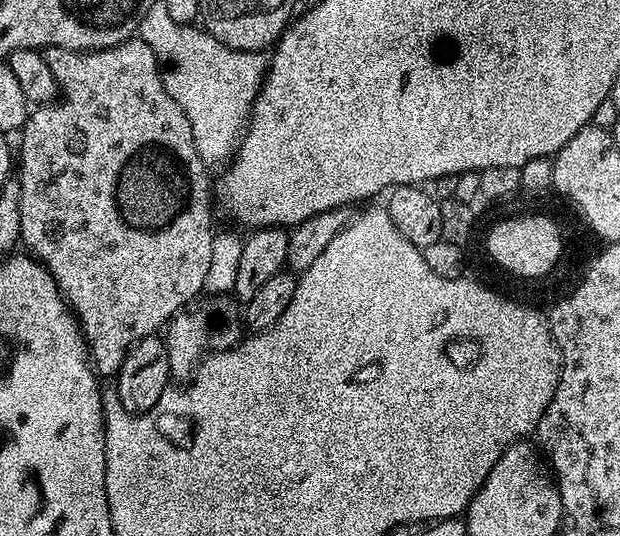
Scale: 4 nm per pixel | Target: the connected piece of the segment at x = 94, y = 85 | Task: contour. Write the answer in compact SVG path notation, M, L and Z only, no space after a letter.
M137 35L108 49L94 49L88 53L49 47L42 50L53 79L57 79L61 99L50 105L41 105L30 110L27 122L23 124L23 150L17 153L17 180L20 185L22 244L27 244L26 252L39 261L53 275L59 290L67 298L72 313L79 321L79 330L87 341L87 351L91 354L92 366L100 378L114 378L119 372L125 355L141 339L158 334L177 313L182 313L192 304L198 293L204 292L205 275L209 275L209 263L213 260L213 239L216 230L211 229L211 197L213 201L213 181L207 178L209 167L197 155L197 143L193 139L193 127L185 119L185 111L177 107L173 95L165 91L163 71L159 68L153 47Z

